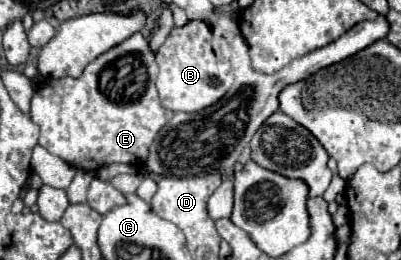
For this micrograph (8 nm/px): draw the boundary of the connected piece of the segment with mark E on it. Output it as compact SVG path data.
M137 32L125 42L101 54L97 60L93 60L85 68L81 78L59 78L59 80L45 82L45 86L41 86L35 92L31 100L31 112L29 112L31 120L41 128L39 144L79 170L95 172L113 162L141 166L147 158L147 150L155 134L173 116L171 110L161 106L157 88L155 88L155 78L157 78L155 56L149 50L147 40Z

